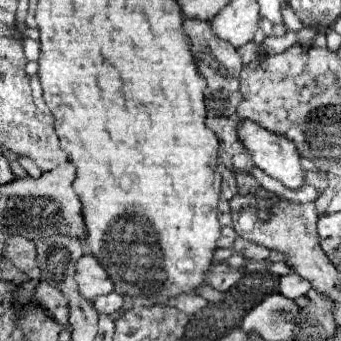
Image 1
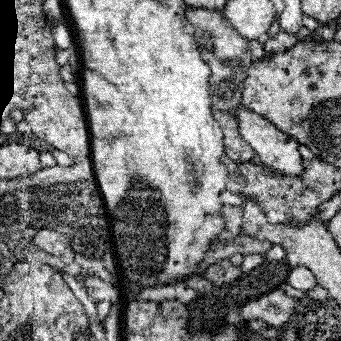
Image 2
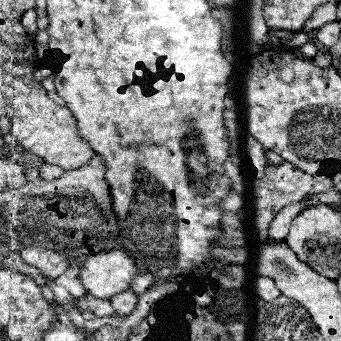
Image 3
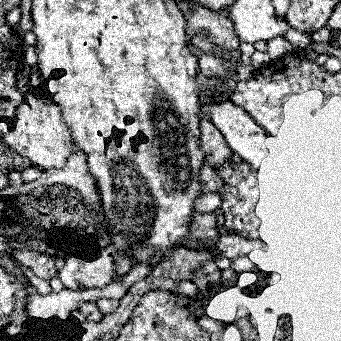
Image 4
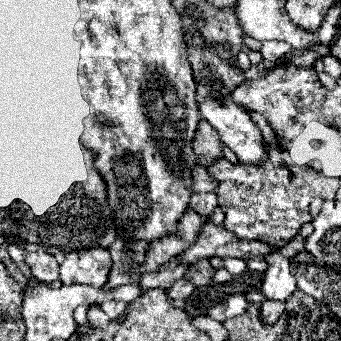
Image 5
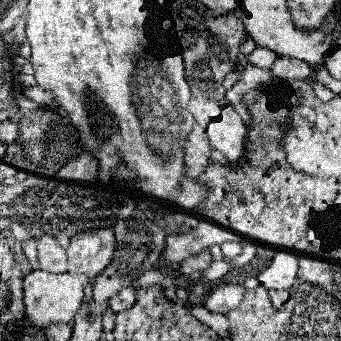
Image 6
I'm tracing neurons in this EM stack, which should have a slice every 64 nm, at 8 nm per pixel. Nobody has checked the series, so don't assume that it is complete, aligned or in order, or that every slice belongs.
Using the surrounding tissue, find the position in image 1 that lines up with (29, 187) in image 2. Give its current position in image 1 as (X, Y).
(3, 199)

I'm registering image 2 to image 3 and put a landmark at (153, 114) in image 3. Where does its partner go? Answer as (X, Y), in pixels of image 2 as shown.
(139, 108)

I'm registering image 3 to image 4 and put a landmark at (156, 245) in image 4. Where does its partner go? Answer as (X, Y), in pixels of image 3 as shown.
(174, 245)

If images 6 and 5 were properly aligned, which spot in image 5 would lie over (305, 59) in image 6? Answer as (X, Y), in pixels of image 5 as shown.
(308, 50)

